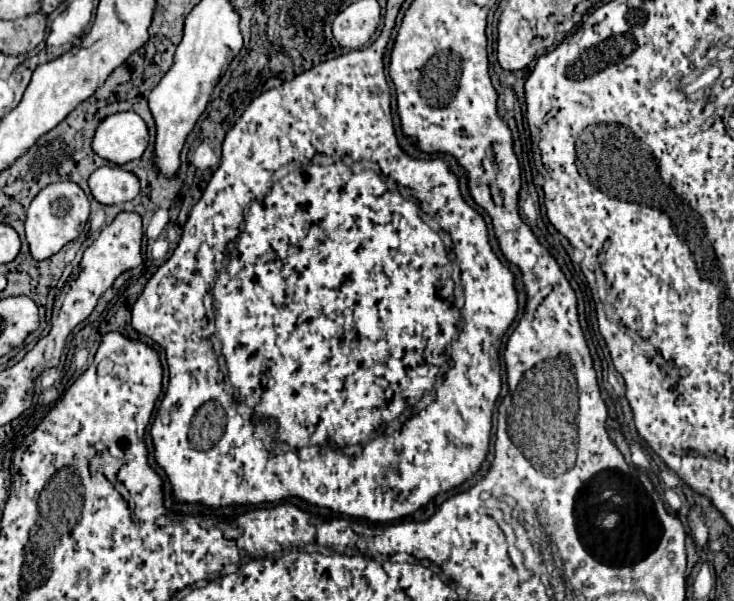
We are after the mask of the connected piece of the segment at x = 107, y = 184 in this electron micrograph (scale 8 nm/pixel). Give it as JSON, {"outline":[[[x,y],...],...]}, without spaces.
{"outline":[[[104,165],[96,169],[88,183],[92,197],[102,205],[118,205],[132,201],[140,191],[138,177],[116,165]]]}

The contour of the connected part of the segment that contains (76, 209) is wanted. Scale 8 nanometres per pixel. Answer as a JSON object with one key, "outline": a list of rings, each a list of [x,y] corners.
{"outline":[[[62,181],[44,187],[30,203],[26,215],[26,241],[30,245],[32,257],[36,261],[44,261],[56,255],[66,243],[74,241],[80,235],[80,231],[88,221],[88,215],[90,215],[90,201],[76,183]]]}

